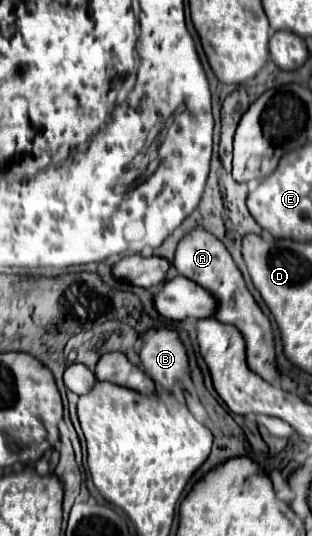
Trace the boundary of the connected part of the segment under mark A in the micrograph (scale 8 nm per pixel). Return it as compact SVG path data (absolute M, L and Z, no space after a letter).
M196 228L196 232L190 232L188 236L184 236L180 240L172 266L176 268L176 272L180 276L184 276L188 280L194 280L196 284L200 284L204 290L208 290L214 296L214 300L216 300L214 318L218 322L232 324L240 330L240 334L246 340L246 358L248 358L250 370L254 374L262 376L266 382L274 382L274 378L278 376L278 370L276 370L272 328L268 326L270 320L262 314L256 300L248 292L246 282L244 282L238 266L234 264L232 256L224 248L224 244L216 236L204 232L202 228Z

